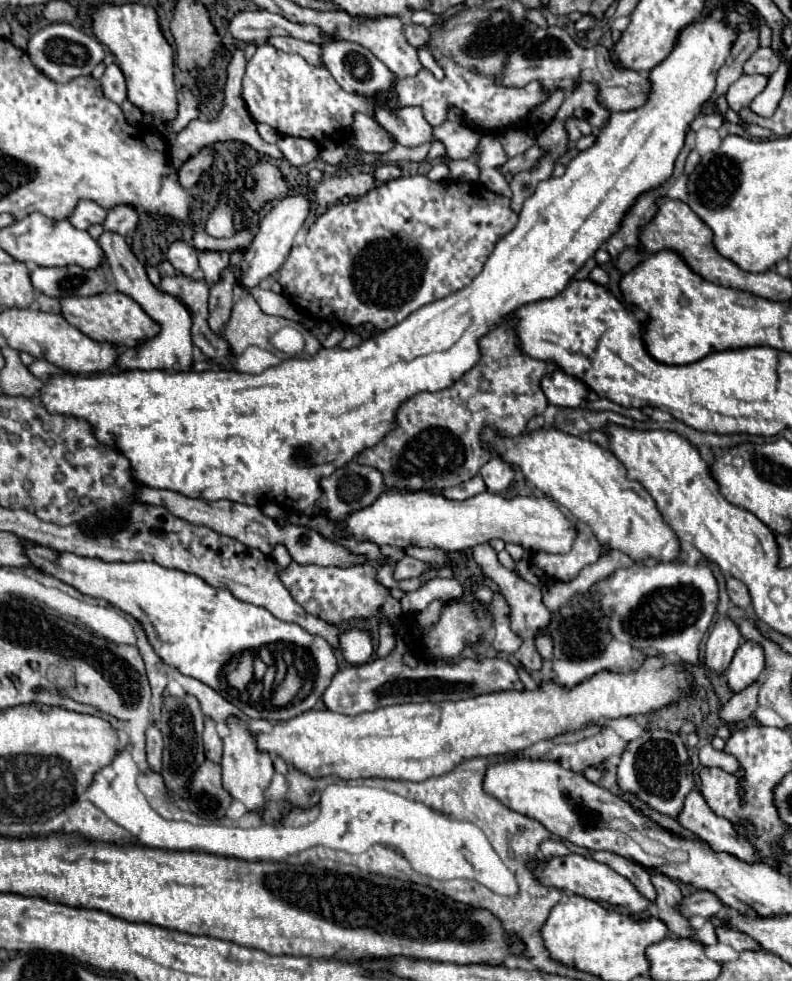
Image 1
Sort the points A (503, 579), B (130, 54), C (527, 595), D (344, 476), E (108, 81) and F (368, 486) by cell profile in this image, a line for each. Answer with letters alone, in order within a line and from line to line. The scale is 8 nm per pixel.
A C
B
D F
E

